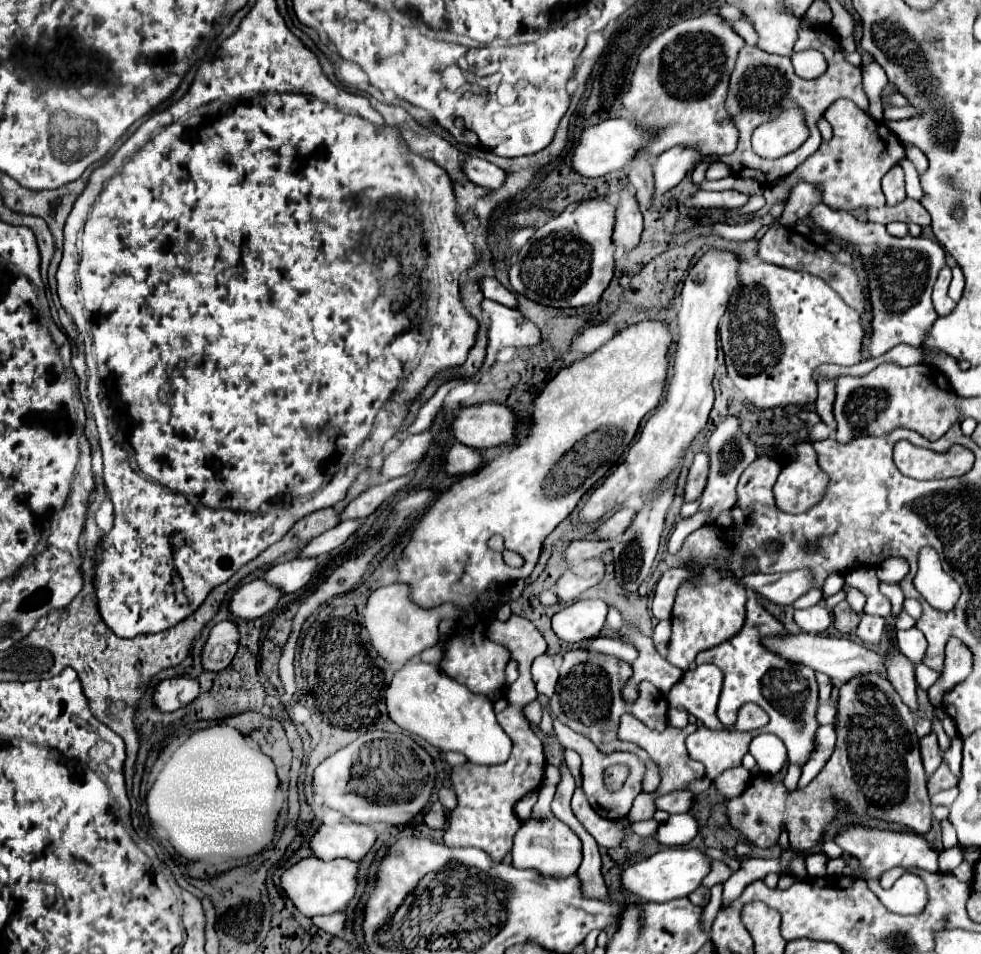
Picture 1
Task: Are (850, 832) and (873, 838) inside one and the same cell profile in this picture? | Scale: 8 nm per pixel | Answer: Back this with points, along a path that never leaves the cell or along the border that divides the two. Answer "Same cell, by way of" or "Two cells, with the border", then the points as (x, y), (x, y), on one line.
Same cell, by way of (861, 835)

